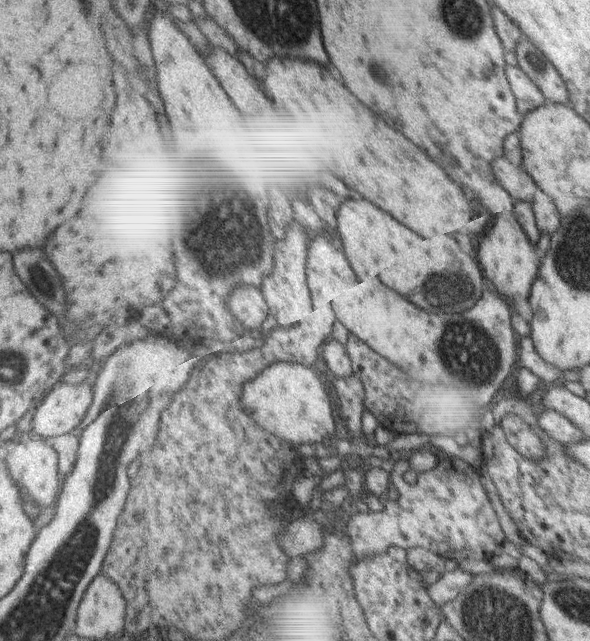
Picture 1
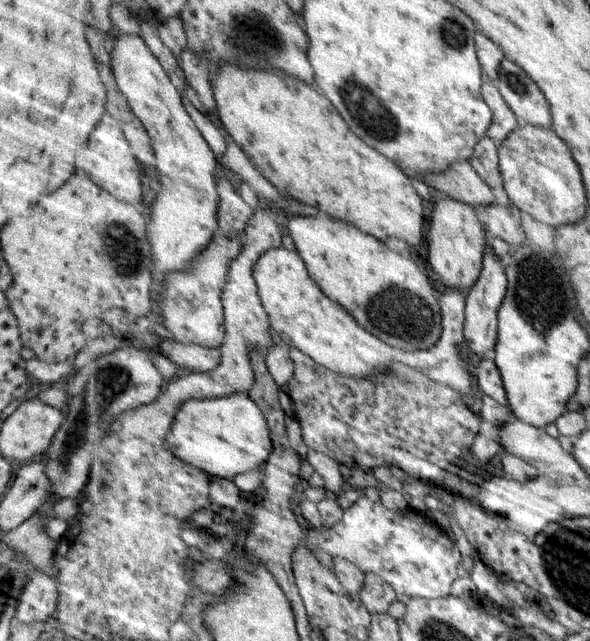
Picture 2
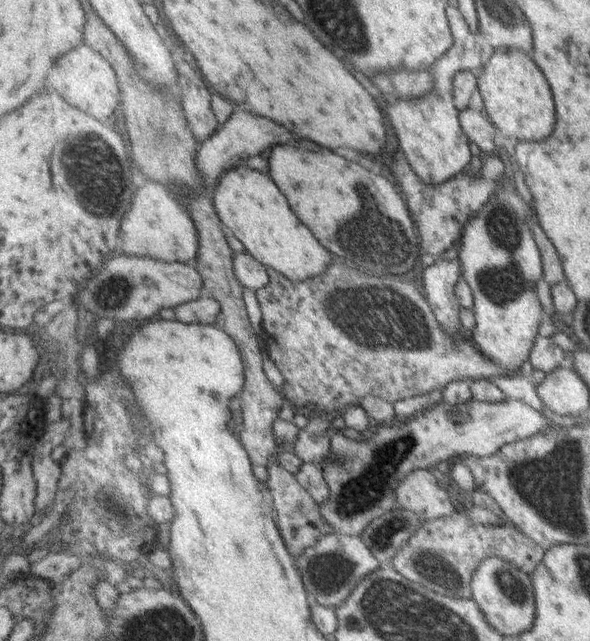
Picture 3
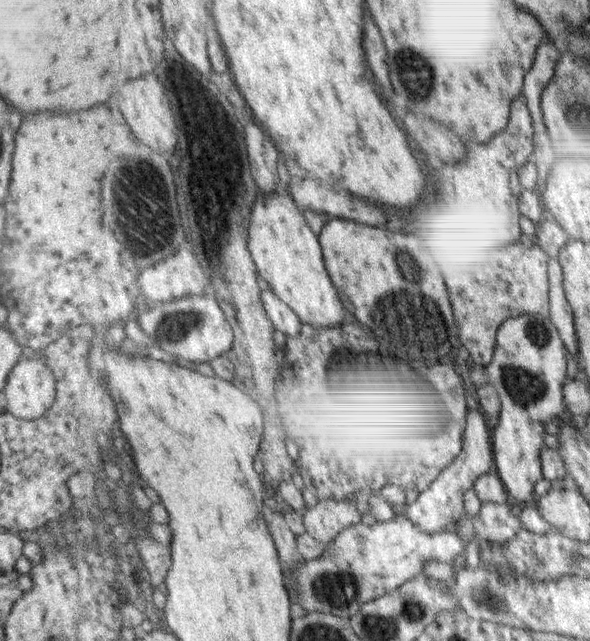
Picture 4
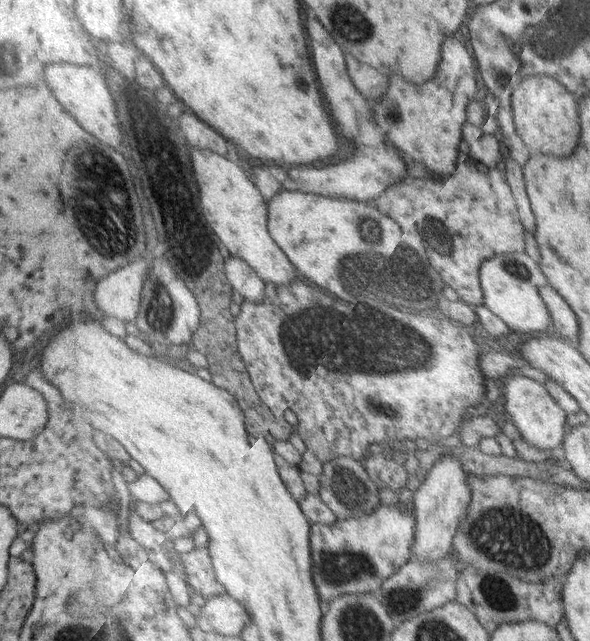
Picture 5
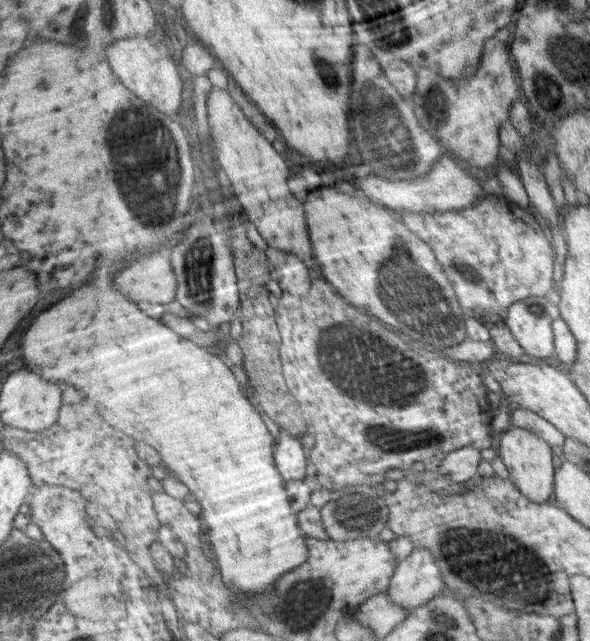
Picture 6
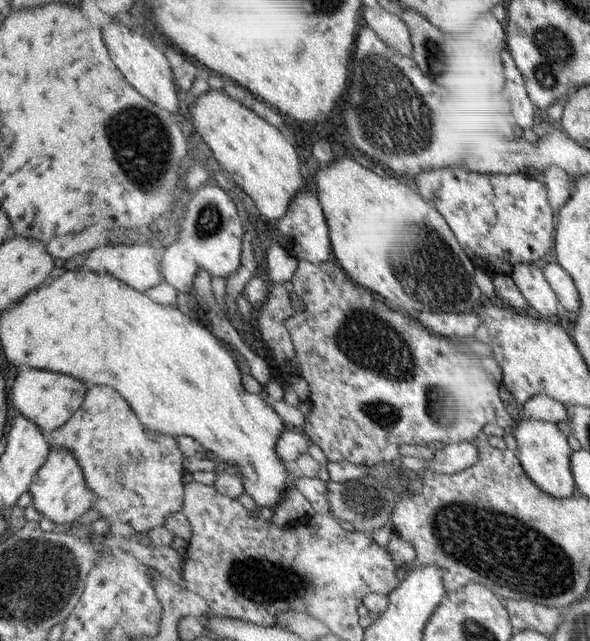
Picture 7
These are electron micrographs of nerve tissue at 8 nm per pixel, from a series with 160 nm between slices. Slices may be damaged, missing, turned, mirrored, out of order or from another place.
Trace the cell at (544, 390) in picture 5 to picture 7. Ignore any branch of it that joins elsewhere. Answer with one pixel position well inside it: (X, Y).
(546, 453)

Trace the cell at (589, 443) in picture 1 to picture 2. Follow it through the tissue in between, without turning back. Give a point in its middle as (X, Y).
(529, 506)

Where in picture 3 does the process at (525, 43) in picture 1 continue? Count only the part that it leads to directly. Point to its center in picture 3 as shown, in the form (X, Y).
(501, 21)

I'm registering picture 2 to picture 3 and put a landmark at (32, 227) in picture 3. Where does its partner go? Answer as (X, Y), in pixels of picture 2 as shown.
(58, 297)

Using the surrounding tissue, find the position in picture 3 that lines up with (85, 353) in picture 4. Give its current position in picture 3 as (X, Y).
(56, 320)

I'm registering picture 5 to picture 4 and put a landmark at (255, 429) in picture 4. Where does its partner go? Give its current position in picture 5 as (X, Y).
(239, 411)

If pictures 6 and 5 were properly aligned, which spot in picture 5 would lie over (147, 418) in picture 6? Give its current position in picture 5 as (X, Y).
(132, 431)

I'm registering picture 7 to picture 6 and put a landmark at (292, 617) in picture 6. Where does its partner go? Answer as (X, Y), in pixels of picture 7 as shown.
(314, 595)

